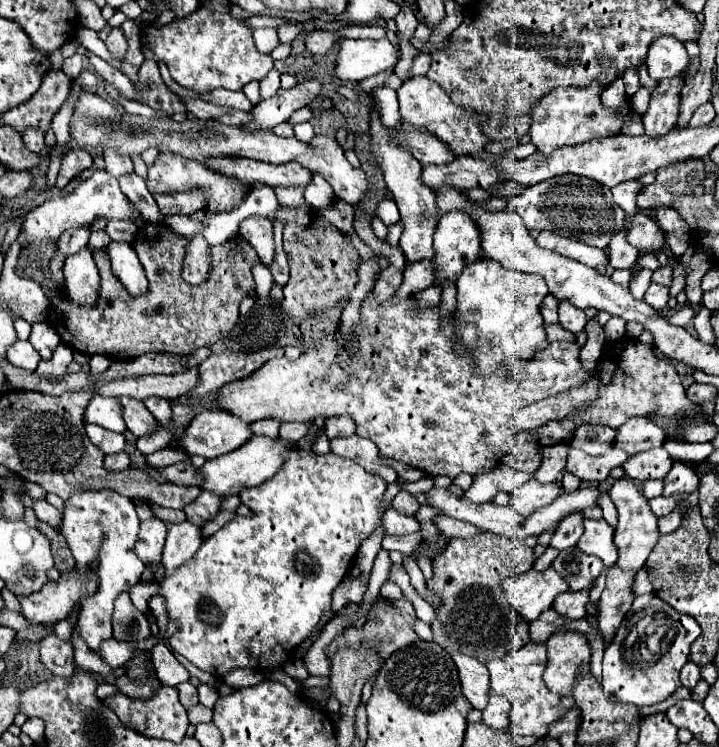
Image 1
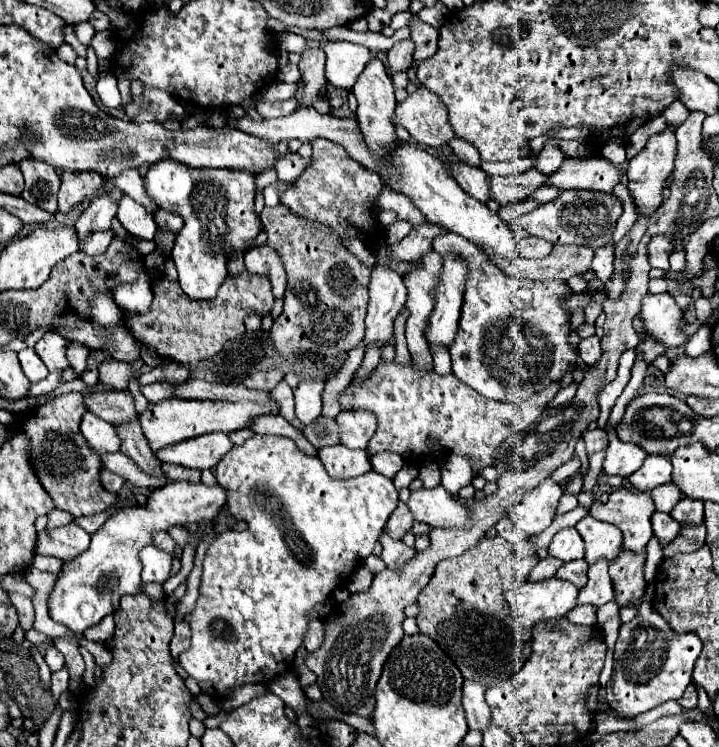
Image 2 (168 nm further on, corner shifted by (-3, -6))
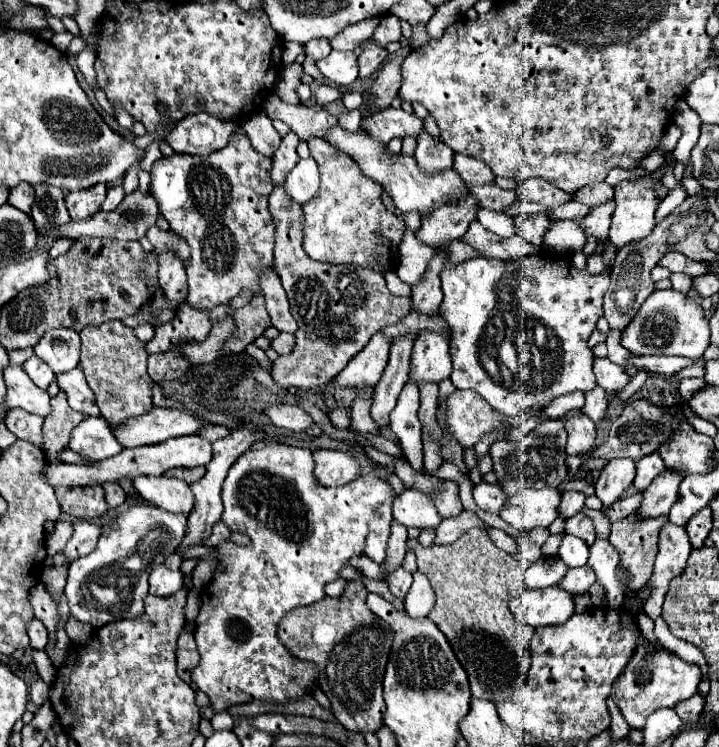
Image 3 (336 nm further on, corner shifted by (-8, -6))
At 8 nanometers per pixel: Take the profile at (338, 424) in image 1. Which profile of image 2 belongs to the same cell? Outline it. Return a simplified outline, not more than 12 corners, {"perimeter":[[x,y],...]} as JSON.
{"perimeter":[[340,412],[340,440],[366,448],[376,432],[370,412]]}

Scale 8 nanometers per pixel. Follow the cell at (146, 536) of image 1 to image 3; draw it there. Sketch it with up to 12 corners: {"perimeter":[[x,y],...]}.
{"perimeter":[[153,568],[149,594],[173,596],[183,588],[183,574]]}

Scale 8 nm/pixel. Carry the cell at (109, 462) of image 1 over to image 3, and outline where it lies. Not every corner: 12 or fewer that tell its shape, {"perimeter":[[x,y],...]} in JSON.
{"perimeter":[[103,484],[111,510],[125,504],[127,494],[119,484]]}

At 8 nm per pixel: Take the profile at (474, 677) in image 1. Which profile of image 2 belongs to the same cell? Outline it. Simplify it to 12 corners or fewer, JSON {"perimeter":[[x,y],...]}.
{"perimeter":[[466,680],[462,702],[470,728],[490,724],[482,682]]}

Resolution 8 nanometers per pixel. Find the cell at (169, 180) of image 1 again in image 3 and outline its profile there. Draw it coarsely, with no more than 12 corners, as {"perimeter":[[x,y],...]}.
{"perimeter":[[241,126],[151,168],[191,246],[189,304],[261,294],[273,270],[271,158]]}

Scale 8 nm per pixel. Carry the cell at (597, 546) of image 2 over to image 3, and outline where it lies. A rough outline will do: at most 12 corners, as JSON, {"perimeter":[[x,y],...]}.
{"perimeter":[[583,512],[565,520],[565,534],[579,536],[589,546],[595,526]]}

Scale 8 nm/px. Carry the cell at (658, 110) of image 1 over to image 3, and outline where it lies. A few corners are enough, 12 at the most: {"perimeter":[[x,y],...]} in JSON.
{"perimeter":[[651,176],[615,186],[609,242],[615,250],[655,228]]}

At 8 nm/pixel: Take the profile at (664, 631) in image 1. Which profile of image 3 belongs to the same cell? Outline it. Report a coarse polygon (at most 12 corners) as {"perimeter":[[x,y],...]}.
{"perimeter":[[645,640],[613,702],[631,728],[697,692],[699,666]]}

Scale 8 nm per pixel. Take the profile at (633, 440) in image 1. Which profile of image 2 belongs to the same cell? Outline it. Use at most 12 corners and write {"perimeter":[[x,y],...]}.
{"perimeter":[[608,430],[604,472],[626,478],[648,454],[638,444],[622,442]]}

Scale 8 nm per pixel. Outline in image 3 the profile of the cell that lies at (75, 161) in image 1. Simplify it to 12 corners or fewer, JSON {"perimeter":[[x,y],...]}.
{"perimeter":[[105,184],[69,192],[71,220],[87,220],[105,200]]}

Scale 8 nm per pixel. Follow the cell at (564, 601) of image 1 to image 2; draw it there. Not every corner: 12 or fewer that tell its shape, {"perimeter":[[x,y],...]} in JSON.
{"perimeter":[[606,560],[592,564],[578,604],[602,606],[614,598]]}

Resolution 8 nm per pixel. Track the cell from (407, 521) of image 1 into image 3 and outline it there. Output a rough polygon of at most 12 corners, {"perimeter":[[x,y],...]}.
{"perimeter":[[403,568],[391,572],[389,592],[399,600],[409,592],[411,574]]}

